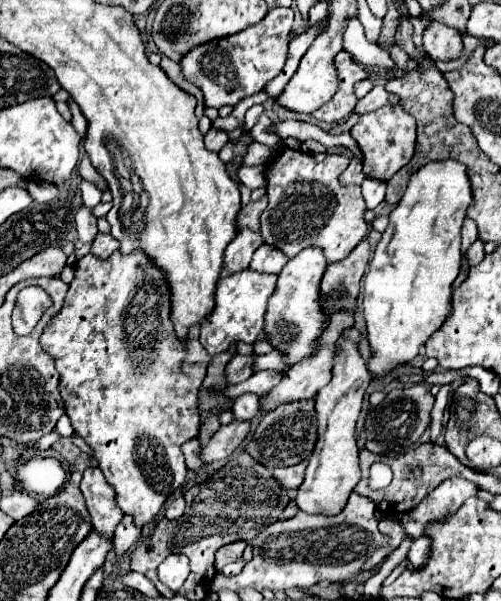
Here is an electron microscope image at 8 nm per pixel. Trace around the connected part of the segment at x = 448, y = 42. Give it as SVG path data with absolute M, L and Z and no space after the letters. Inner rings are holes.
M431 21L423 35L423 47L433 61L449 61L463 51L461 33L455 33L453 27L447 27L439 21Z

